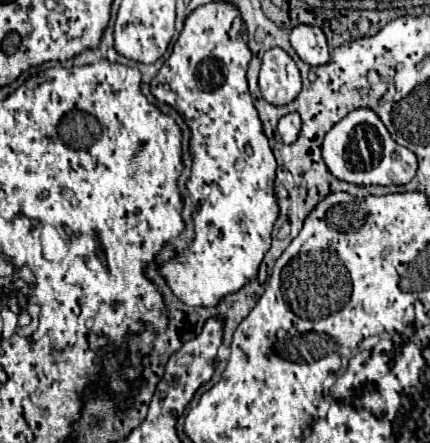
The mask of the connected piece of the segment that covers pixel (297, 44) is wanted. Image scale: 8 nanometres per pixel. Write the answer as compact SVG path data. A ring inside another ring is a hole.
M297 25L291 29L291 45L297 55L309 65L323 65L329 61L327 37L321 27Z

